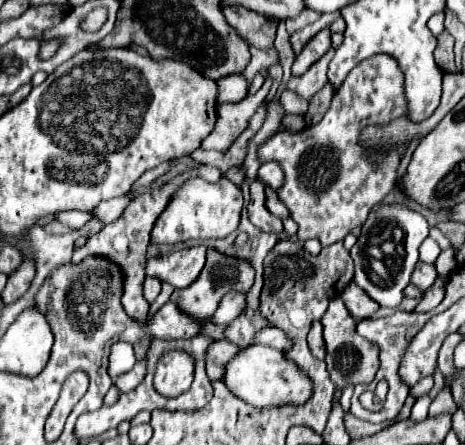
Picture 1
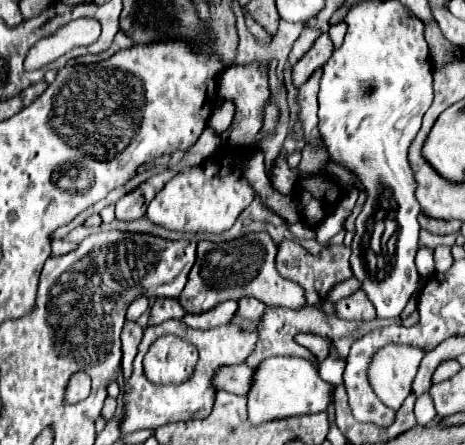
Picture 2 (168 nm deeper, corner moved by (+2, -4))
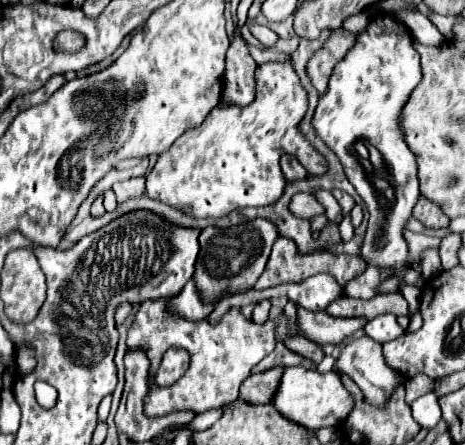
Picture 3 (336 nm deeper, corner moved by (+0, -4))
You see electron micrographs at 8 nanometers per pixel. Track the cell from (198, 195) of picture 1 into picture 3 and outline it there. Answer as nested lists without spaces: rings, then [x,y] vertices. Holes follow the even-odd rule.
[[[292,60],[260,64],[256,68],[256,84],[258,84],[256,100],[250,106],[242,108],[234,104],[218,104],[200,126],[186,130],[180,138],[174,140],[174,144],[166,152],[158,156],[154,168],[146,176],[146,194],[150,198],[162,200],[164,204],[170,204],[194,218],[218,218],[246,206],[274,204],[286,188],[286,178],[280,168],[282,154],[296,156],[298,162],[312,176],[320,176],[328,172],[326,158],[314,150],[314,146],[298,128],[308,108],[308,94],[300,84]]]

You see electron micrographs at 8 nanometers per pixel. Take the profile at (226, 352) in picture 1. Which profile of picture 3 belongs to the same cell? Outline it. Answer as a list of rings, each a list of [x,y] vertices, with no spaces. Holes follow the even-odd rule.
[[[272,368],[266,372],[250,374],[240,388],[240,396],[250,404],[272,404],[282,372],[284,368]]]

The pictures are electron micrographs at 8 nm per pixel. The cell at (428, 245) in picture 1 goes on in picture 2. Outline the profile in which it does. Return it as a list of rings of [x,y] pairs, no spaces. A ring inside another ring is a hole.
[[[420,248],[416,254],[416,268],[420,276],[428,276],[434,272],[434,250],[432,248]]]

